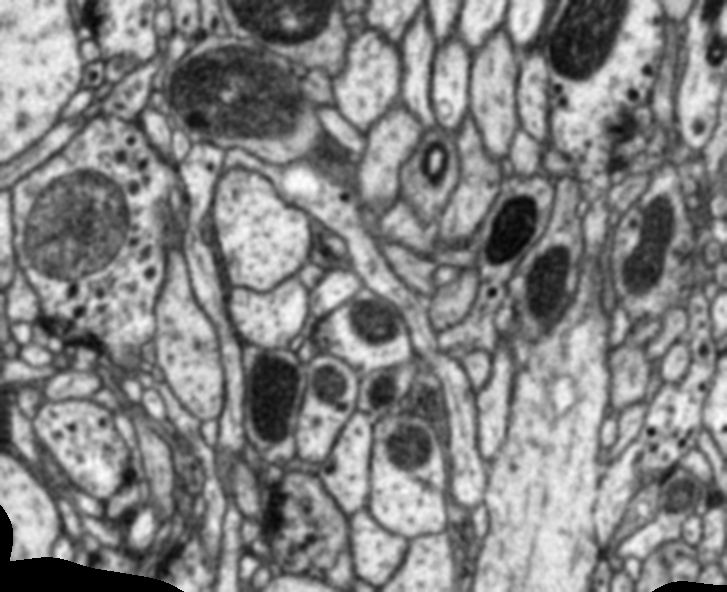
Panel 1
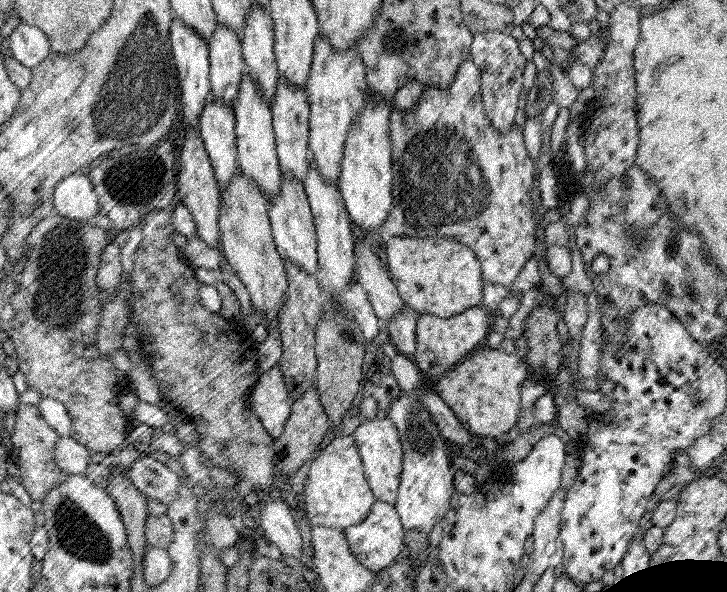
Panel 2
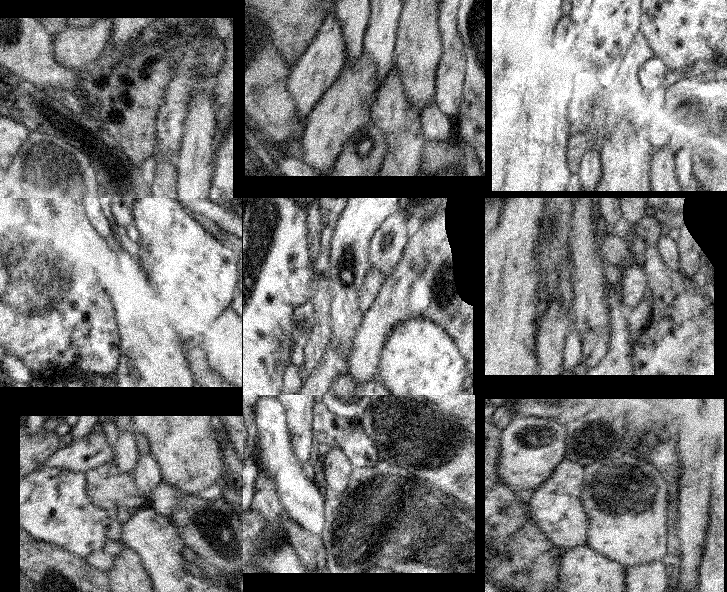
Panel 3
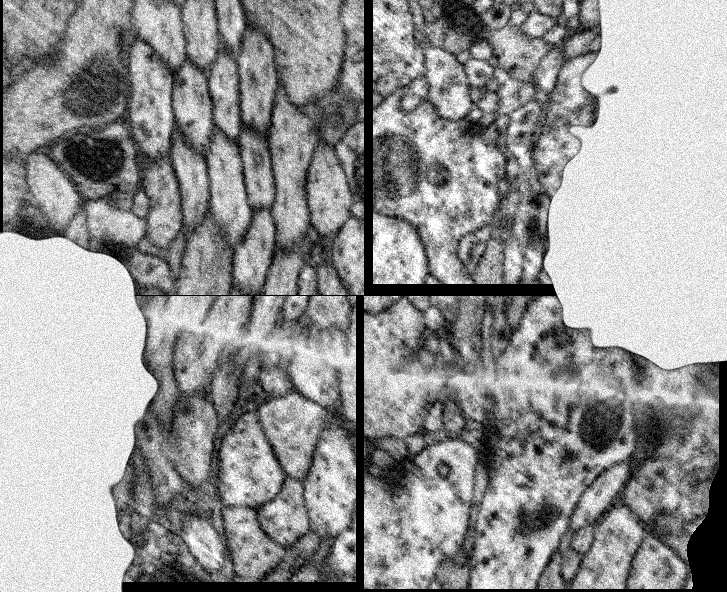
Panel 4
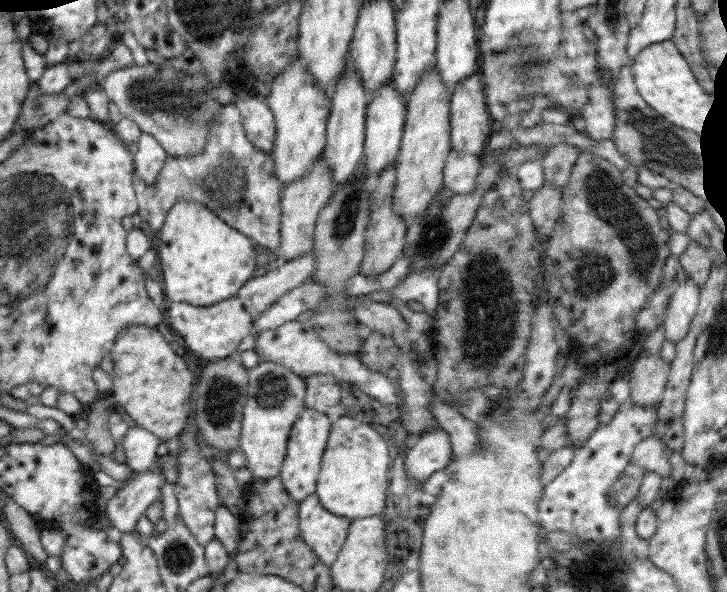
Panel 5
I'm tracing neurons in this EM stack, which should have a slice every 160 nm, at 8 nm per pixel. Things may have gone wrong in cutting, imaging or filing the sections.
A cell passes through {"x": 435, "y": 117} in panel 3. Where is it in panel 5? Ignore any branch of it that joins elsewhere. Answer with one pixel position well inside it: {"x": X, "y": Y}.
{"x": 462, "y": 172}

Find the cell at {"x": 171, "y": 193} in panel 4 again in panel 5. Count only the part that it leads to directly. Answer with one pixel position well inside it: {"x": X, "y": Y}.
{"x": 470, "y": 114}

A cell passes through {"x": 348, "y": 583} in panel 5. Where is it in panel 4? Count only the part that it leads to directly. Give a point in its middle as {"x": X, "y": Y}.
{"x": 254, "y": 556}

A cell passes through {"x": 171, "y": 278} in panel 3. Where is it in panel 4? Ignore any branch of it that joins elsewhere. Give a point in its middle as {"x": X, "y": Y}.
{"x": 383, "y": 256}

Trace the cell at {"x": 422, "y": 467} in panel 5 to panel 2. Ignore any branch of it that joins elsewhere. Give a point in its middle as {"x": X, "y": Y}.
{"x": 276, "y": 520}

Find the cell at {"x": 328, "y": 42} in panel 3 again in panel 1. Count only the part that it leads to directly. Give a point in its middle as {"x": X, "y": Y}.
{"x": 372, "y": 83}

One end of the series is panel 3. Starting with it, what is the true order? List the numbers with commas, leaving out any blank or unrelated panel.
3, 1, 5, 2, 4

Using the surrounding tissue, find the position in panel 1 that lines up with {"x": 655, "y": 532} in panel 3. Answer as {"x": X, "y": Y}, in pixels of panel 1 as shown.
{"x": 438, "y": 501}

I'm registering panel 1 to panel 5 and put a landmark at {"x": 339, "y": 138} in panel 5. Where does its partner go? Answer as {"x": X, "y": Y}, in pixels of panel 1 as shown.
{"x": 410, "y": 129}

